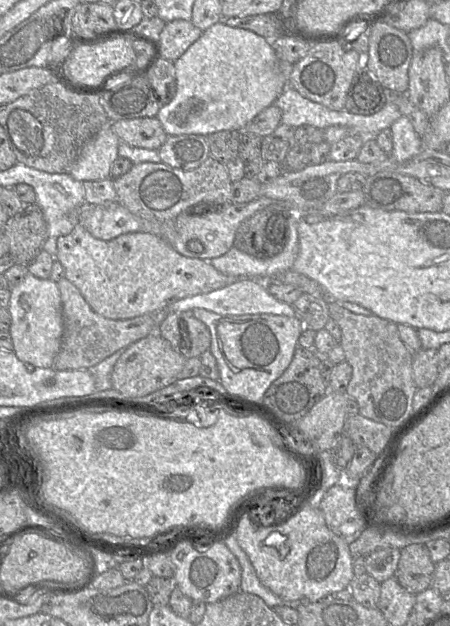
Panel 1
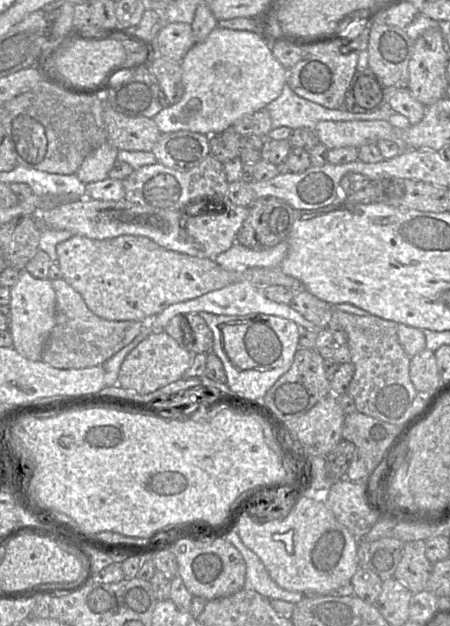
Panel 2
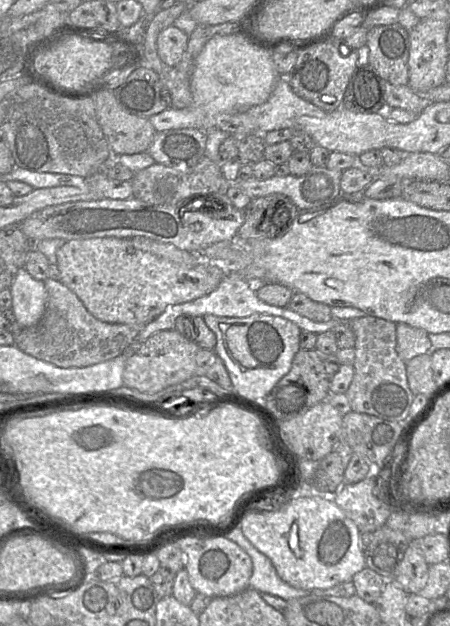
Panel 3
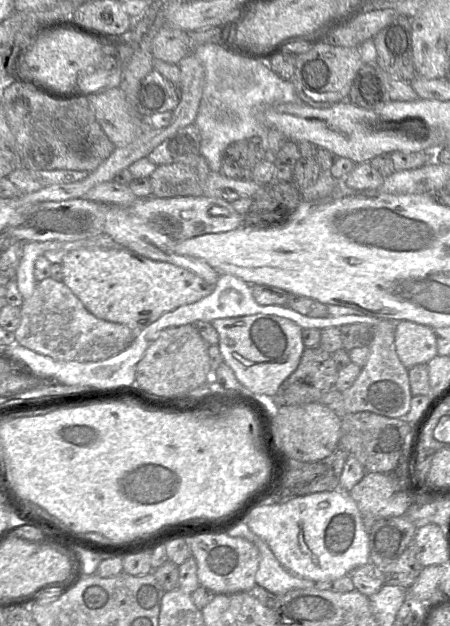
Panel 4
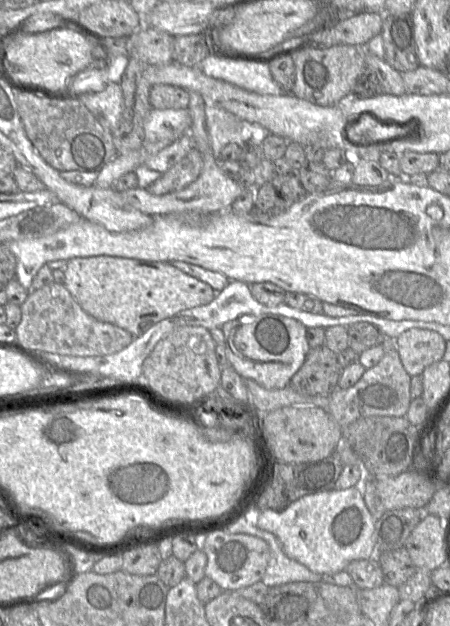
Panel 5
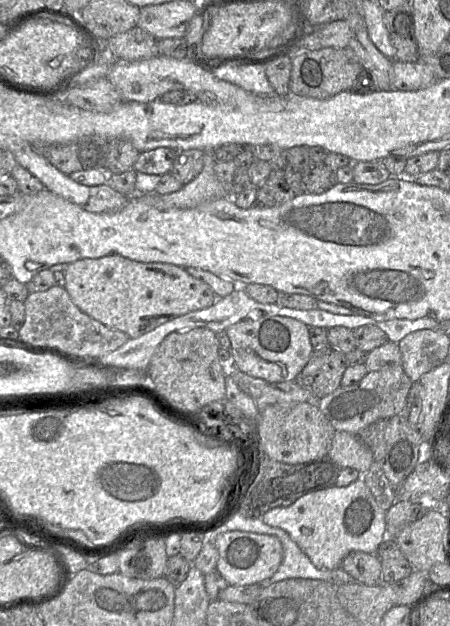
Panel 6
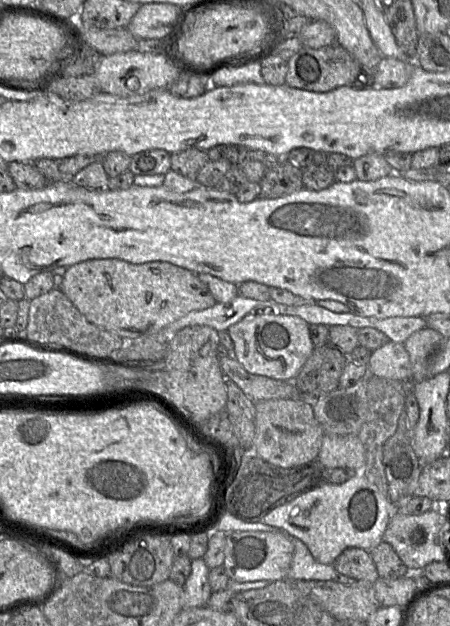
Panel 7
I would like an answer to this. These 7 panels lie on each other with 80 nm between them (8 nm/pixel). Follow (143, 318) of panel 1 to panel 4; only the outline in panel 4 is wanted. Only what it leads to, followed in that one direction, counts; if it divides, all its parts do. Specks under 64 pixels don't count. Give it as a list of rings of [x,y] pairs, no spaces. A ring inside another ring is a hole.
[[[51,277],[37,283],[33,294],[20,306],[20,312],[20,325],[14,332],[15,343],[56,361],[87,363],[107,360],[124,351],[136,335],[126,325],[96,318],[64,283],[57,282]]]

